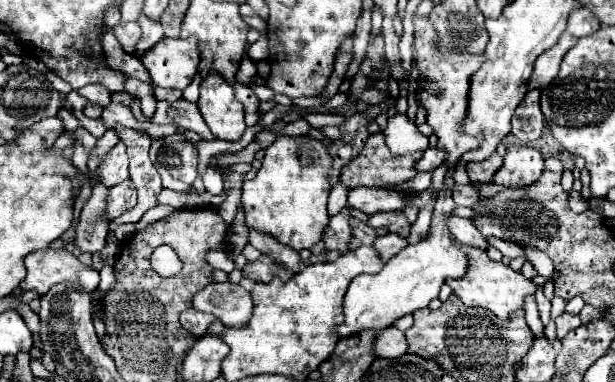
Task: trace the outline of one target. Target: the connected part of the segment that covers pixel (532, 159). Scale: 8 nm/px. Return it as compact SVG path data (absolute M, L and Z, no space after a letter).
M509 146L503 166L493 176L495 184L507 188L523 188L533 184L543 172L543 156L531 146Z

